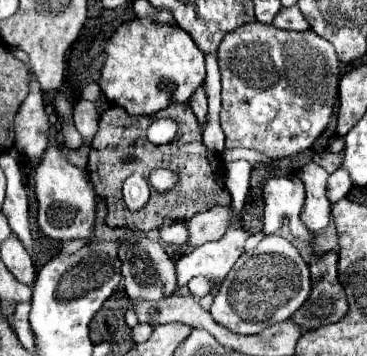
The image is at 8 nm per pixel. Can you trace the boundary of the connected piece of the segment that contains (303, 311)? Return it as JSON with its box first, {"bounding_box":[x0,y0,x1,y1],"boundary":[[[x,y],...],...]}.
{"bounding_box":[292,250,346,332],"boundary":[[[334,250],[326,254],[312,254],[308,260],[312,292],[292,320],[302,328],[302,332],[338,322],[346,314],[346,294],[336,278],[336,260]]]}

